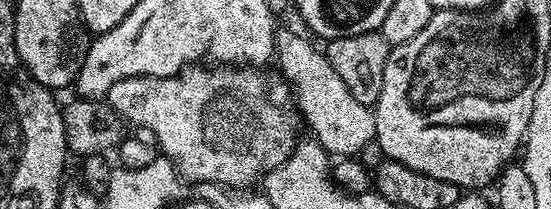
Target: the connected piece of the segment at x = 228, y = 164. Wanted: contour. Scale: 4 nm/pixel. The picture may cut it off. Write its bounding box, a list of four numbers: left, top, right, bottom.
[107,65,299,189]

